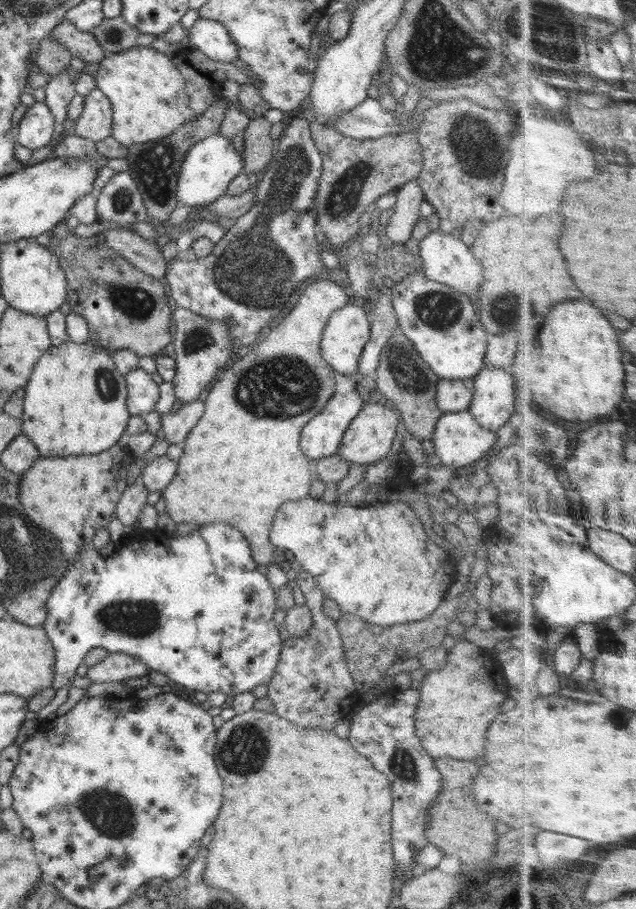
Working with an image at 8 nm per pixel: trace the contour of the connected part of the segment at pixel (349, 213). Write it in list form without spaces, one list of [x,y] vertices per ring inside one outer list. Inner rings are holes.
[[[308,118],[307,124],[323,161],[318,194],[313,204],[315,219],[330,246],[344,247],[346,242],[360,235],[358,220],[363,212],[372,209],[372,205],[384,194],[418,178],[423,167],[422,147],[416,132],[372,140],[354,139],[324,126],[315,118]]]

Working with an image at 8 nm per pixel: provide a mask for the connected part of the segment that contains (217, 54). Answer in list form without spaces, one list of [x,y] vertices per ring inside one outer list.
[[[199,18],[187,30],[192,49],[204,52],[214,61],[234,62],[239,58],[236,43],[225,26],[215,20]]]

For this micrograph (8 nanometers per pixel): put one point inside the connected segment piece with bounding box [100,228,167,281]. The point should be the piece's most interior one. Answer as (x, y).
(145, 255)

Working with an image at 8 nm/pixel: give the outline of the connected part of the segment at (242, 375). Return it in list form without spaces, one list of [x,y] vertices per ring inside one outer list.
[[[328,275],[323,278],[314,278],[311,282],[306,282],[301,289],[299,289],[299,298],[292,310],[287,316],[277,323],[274,323],[270,330],[265,331],[264,339],[260,340],[256,345],[251,348],[247,348],[244,352],[241,352],[231,363],[229,367],[223,369],[218,375],[217,379],[212,382],[209,387],[208,396],[206,396],[205,409],[198,419],[198,422],[194,425],[194,428],[189,430],[186,438],[182,442],[183,454],[178,462],[178,470],[176,476],[170,481],[170,484],[162,491],[161,496],[166,502],[165,512],[167,512],[176,524],[182,524],[185,522],[188,524],[212,524],[212,522],[224,522],[224,524],[230,524],[246,537],[249,543],[250,550],[252,551],[253,561],[261,568],[265,565],[273,564],[275,553],[281,552],[279,549],[273,547],[271,540],[269,539],[269,530],[272,524],[272,518],[278,510],[280,504],[284,504],[286,500],[298,500],[298,498],[306,498],[308,492],[310,492],[310,483],[314,478],[312,460],[309,460],[307,456],[300,450],[300,437],[304,425],[319,412],[322,412],[324,405],[331,400],[336,394],[336,381],[334,379],[333,369],[323,358],[320,350],[320,341],[323,335],[324,327],[330,315],[339,308],[346,306],[353,299],[351,293],[346,288],[345,284],[336,280],[332,275]]]

